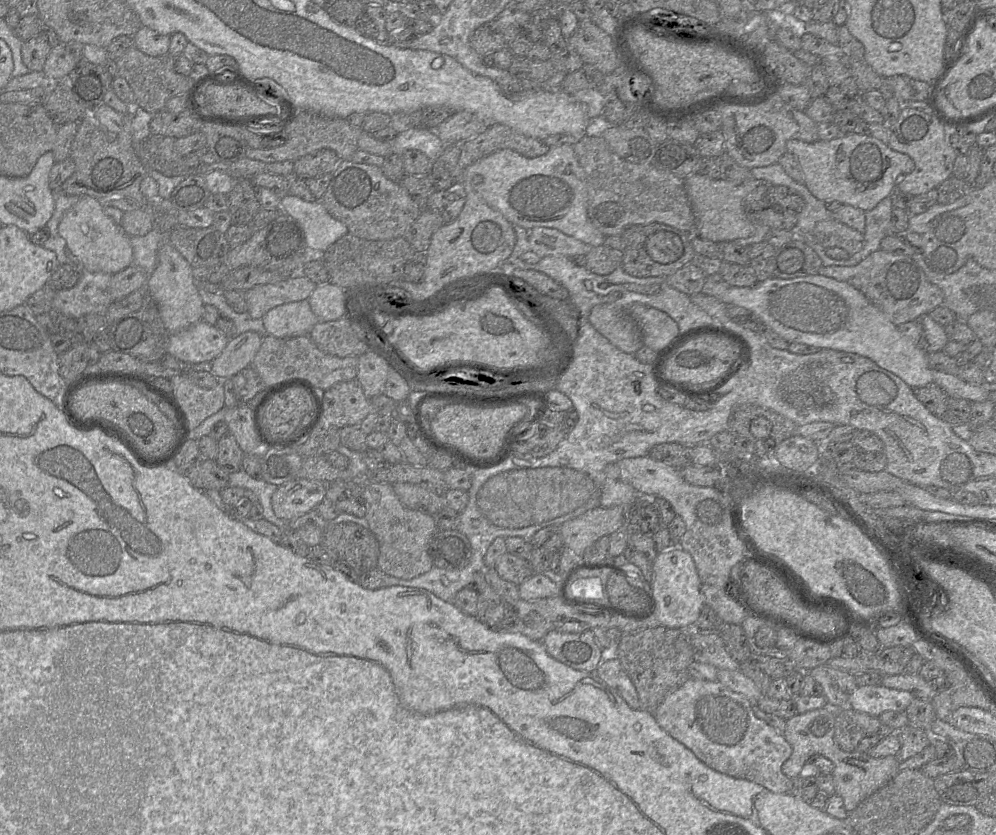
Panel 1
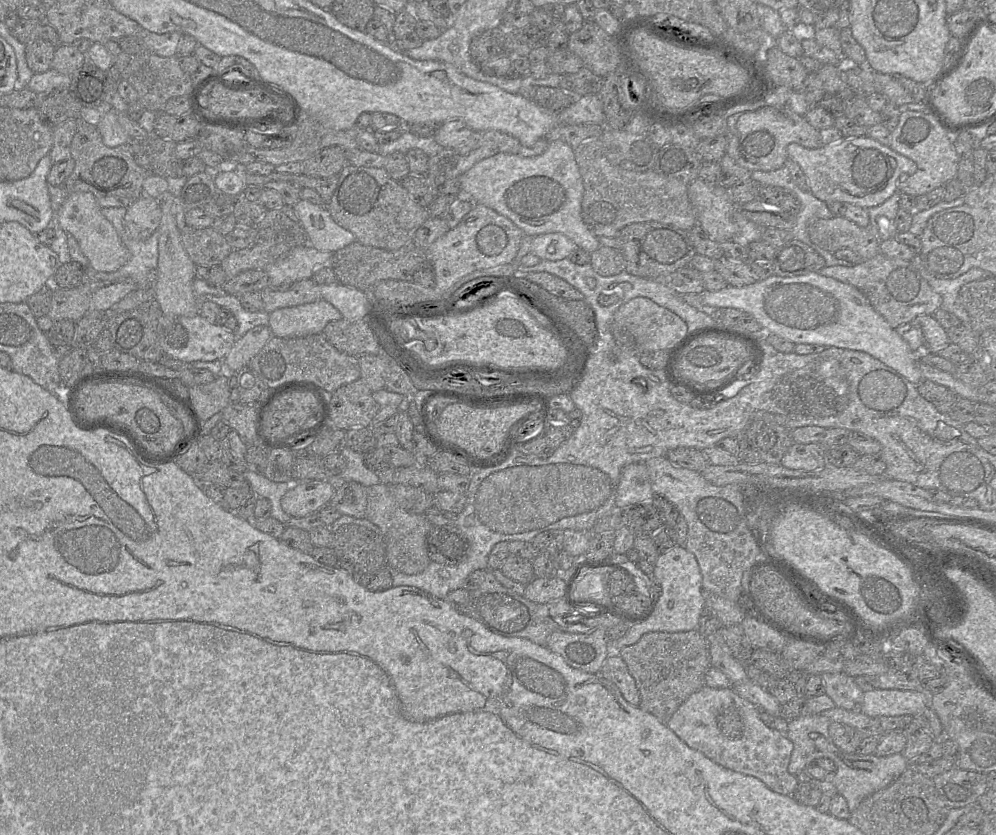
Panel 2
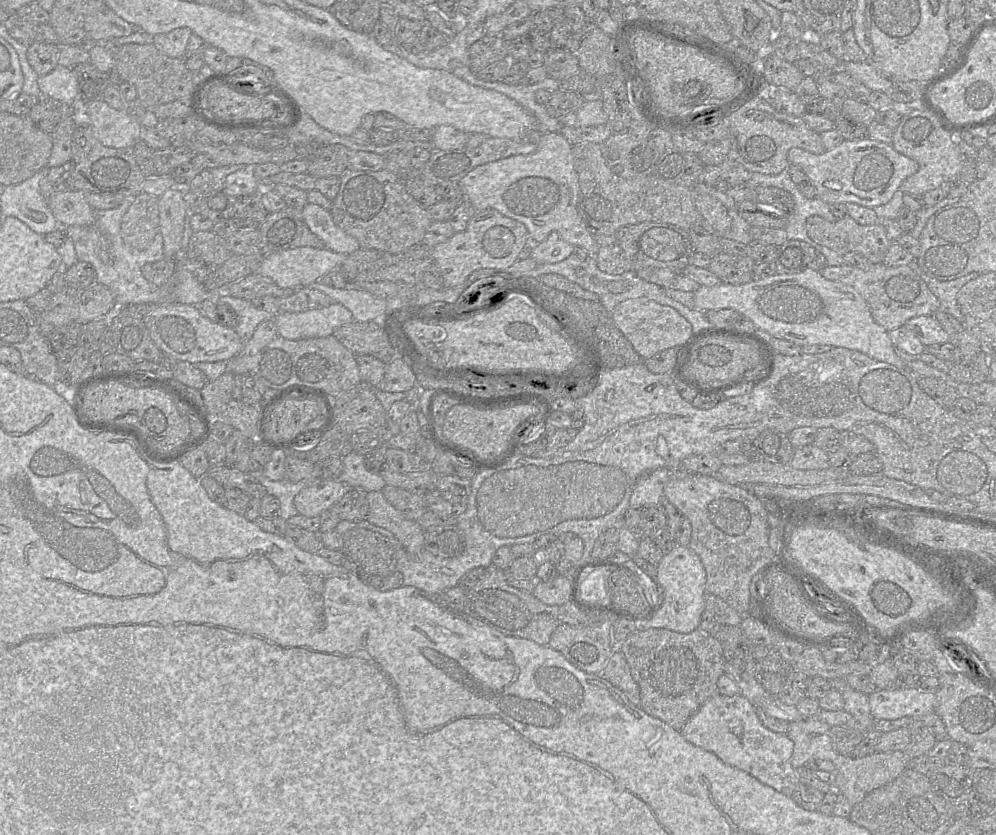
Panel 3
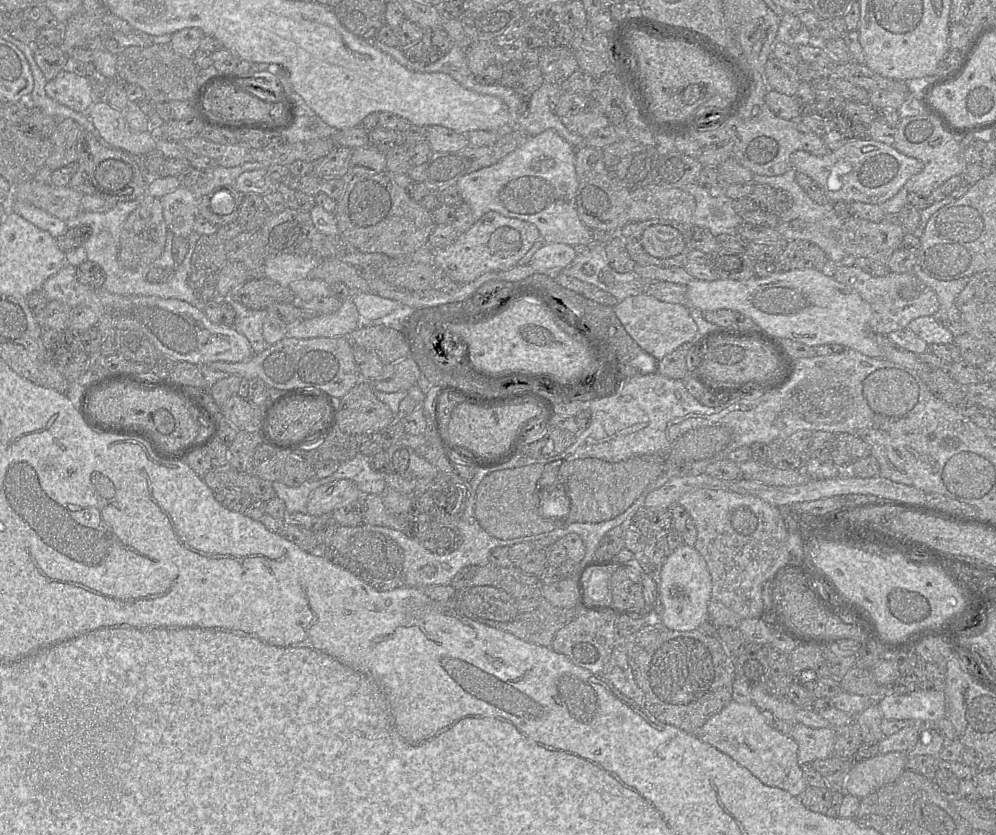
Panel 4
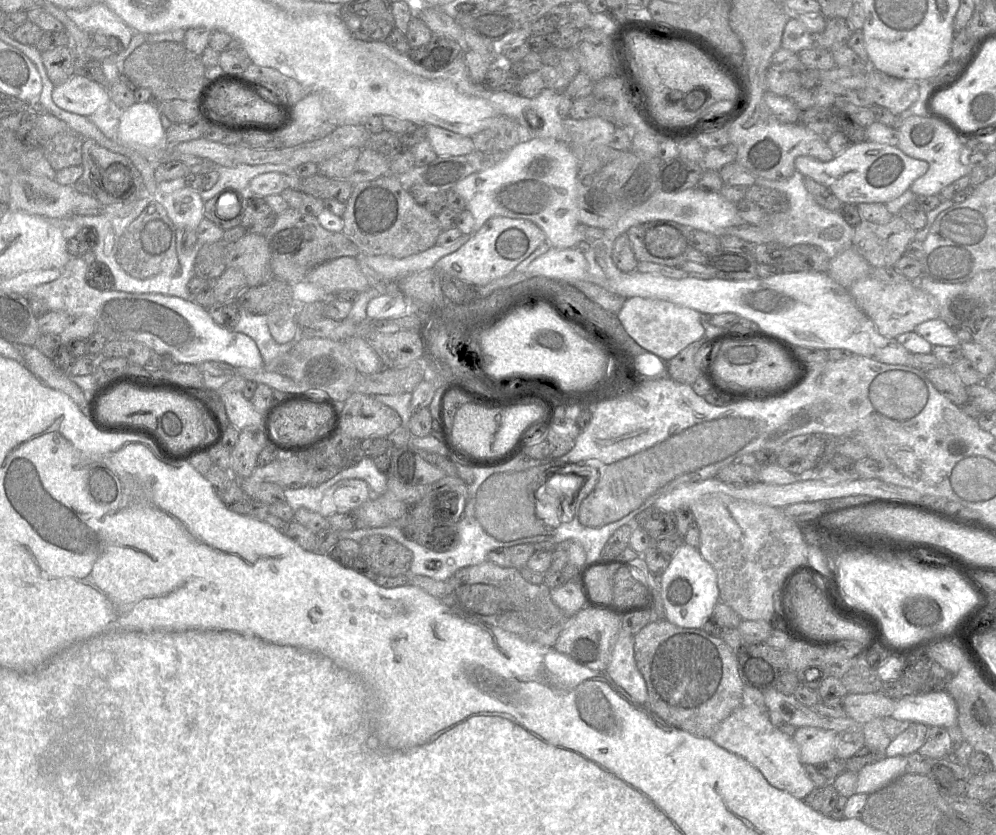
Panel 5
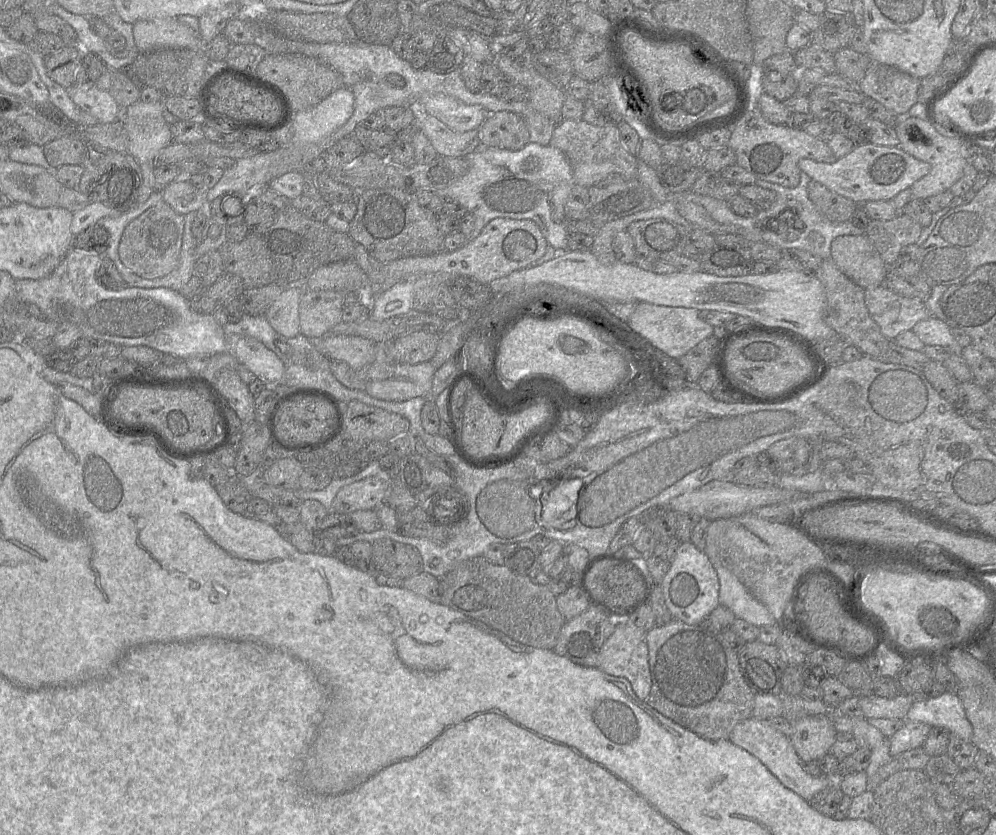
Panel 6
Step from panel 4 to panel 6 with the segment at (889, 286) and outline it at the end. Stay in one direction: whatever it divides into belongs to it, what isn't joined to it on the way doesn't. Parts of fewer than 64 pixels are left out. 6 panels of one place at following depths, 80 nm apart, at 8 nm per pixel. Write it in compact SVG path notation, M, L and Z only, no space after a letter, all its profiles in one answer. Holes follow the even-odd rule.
M884 285L864 289L864 298L872 319L891 341L931 316L925 301L899 295Z

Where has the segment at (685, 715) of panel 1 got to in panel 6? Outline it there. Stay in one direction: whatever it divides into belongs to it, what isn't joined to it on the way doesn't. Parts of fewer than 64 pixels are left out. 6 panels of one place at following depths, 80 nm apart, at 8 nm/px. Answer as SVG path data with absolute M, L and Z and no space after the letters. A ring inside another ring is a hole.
M750 717L739 722L731 731L728 740L746 750L757 759L784 785L806 801L832 784L829 777L813 777L802 769L802 760L788 736L775 729L768 720Z

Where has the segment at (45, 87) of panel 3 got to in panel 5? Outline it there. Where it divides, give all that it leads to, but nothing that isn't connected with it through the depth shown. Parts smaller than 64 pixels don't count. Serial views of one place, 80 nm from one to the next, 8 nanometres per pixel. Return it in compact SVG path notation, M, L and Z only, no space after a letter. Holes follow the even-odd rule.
M75 73L52 92L54 103L60 108L89 117L100 108L111 105L108 88L86 76Z

